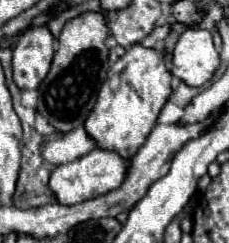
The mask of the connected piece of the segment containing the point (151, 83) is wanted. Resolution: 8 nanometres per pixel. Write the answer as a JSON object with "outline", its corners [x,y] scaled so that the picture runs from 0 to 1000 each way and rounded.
{"outline":[[[590,177],[472,292],[424,391],[424,424],[371,498],[371,539],[415,580],[415,605],[502,621],[563,663],[677,523],[694,457],[738,391],[747,300],[721,267],[712,210],[694,218]]]}

